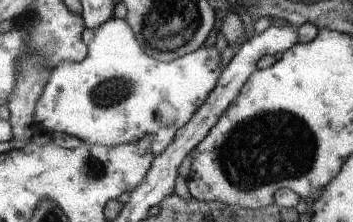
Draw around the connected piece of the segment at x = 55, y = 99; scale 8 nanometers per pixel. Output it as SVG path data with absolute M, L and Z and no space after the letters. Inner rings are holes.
M111 16L99 28L85 28L81 40L87 44L89 54L78 62L59 62L52 70L50 82L37 100L35 124L40 130L60 132L76 136L83 143L114 147L123 144L137 144L145 136L151 138L151 154L158 157L171 144L176 131L191 120L200 106L215 90L221 68L221 52L217 48L199 48L181 58L163 62L145 54L126 19Z

